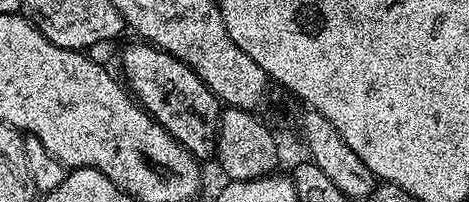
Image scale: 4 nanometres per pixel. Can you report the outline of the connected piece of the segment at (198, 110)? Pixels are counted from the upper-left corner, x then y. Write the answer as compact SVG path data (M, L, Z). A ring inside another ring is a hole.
M149 42L130 44L122 52L122 76L131 96L199 161L216 152L220 101L191 68Z

